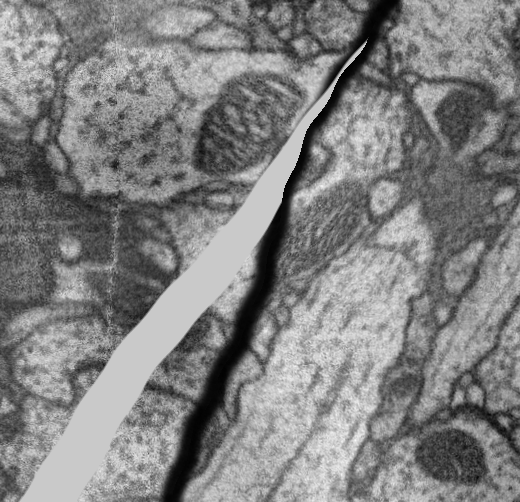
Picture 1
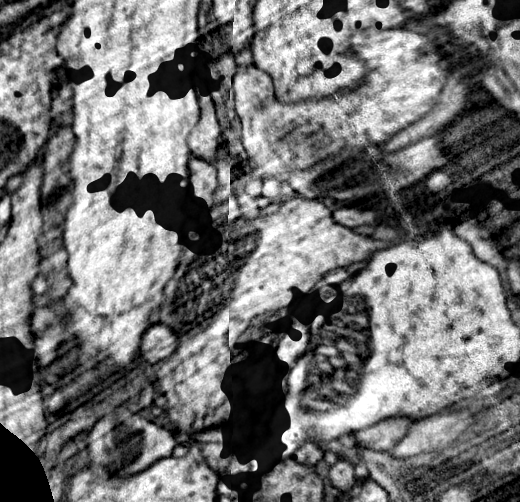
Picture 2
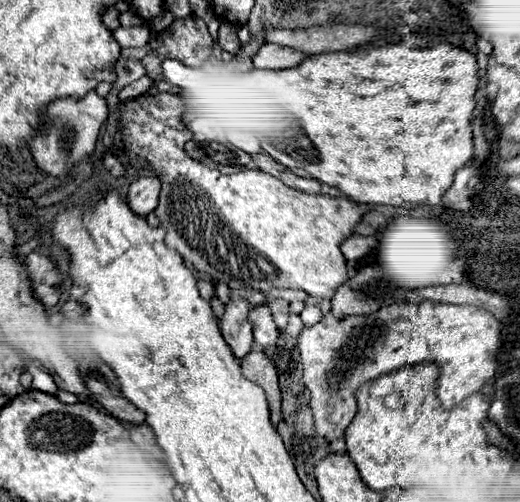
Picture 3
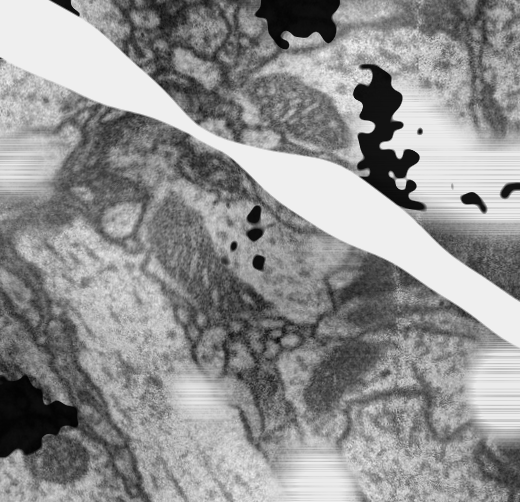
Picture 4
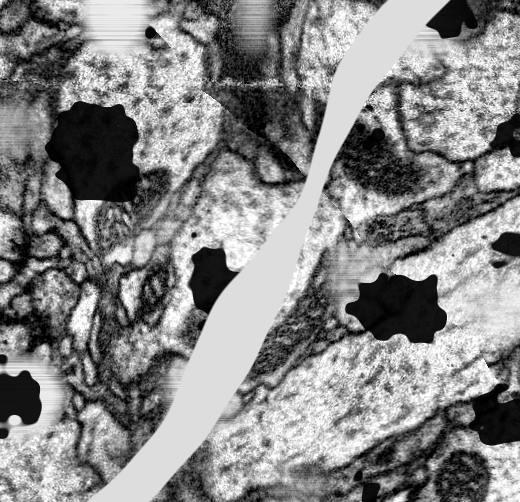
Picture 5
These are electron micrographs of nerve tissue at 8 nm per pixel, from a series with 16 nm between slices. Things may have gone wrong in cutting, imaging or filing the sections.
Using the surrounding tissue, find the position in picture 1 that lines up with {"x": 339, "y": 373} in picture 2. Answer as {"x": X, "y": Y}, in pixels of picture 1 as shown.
{"x": 249, "y": 106}

